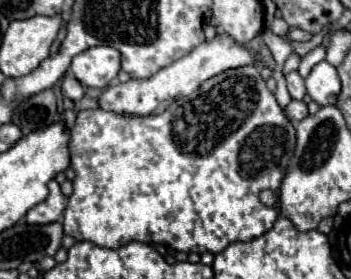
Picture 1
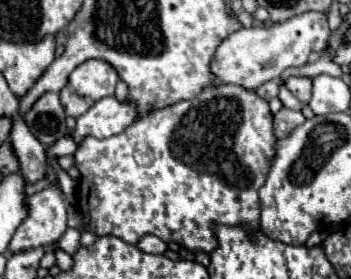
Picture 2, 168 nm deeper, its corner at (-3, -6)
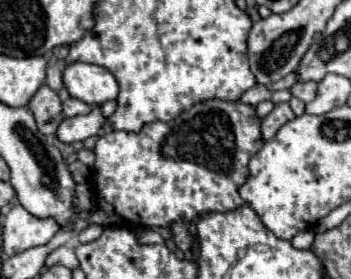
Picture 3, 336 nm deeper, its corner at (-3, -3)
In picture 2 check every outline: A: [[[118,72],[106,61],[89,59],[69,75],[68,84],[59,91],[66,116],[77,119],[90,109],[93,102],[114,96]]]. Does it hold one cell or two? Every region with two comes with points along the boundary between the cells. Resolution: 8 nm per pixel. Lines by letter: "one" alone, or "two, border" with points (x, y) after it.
A: two, border (67, 85), (77, 94), (88, 98), (92, 102)

